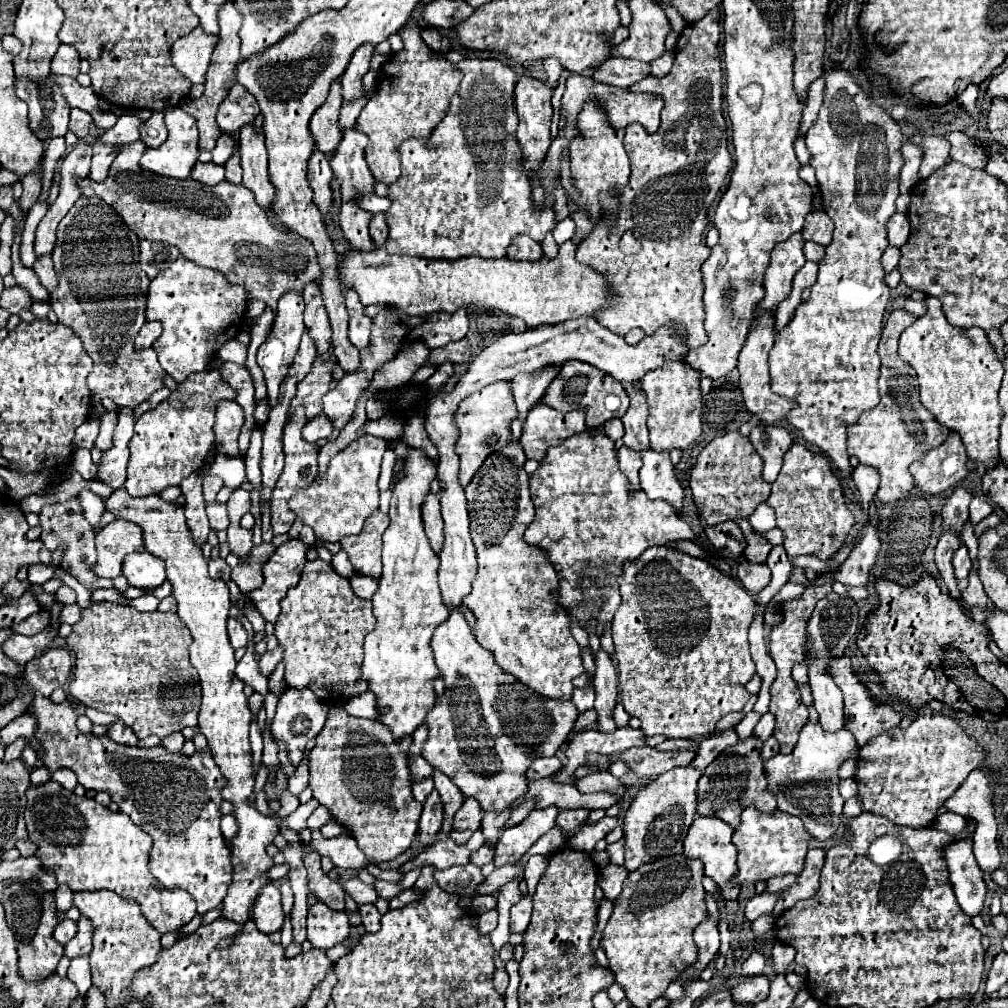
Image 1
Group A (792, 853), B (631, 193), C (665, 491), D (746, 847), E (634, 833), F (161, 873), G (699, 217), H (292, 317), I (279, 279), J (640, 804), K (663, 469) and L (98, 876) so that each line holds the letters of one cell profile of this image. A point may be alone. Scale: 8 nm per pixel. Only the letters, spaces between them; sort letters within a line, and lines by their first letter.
A D
B G
C K
E J
F
H
I
L

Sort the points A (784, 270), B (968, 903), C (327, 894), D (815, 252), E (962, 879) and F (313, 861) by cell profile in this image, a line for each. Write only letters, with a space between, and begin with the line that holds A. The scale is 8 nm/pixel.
A
B E
C F
D

